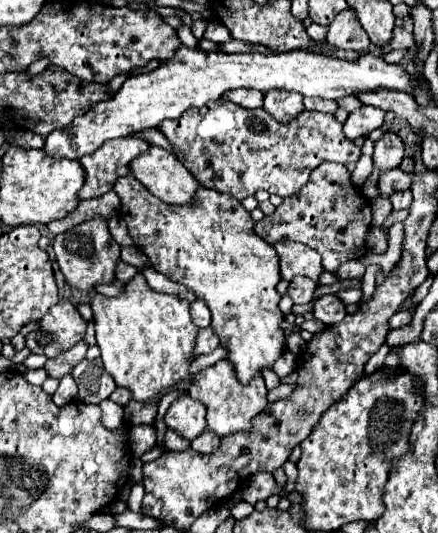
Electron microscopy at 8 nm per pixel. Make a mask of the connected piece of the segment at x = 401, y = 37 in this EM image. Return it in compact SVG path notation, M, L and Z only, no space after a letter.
M394 27L394 37L392 37L392 45L388 45L388 51L392 51L392 49L410 49L412 45L416 45L414 33L408 33L404 27Z

